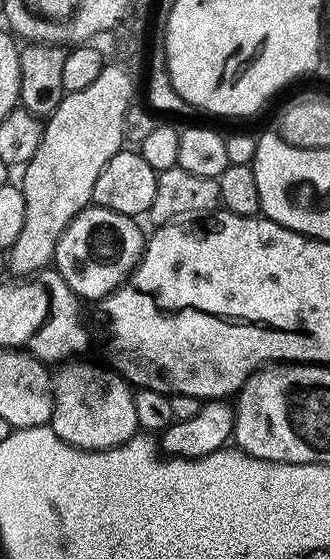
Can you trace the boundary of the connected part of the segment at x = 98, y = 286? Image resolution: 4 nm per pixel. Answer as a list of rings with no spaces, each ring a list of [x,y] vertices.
[[[88,205],[61,233],[53,260],[54,270],[65,277],[69,289],[73,289],[80,300],[102,301],[113,294],[131,276],[145,246],[145,231],[138,227],[129,215],[113,213],[104,207]]]

